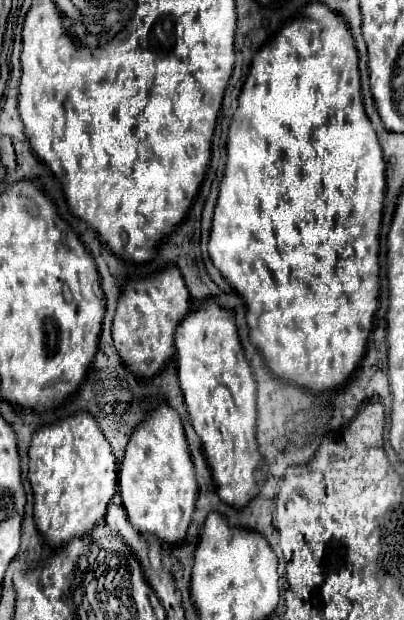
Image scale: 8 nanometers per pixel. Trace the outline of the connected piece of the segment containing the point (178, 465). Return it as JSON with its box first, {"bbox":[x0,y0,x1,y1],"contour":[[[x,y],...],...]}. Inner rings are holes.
{"bbox":[118,403,198,543],"contour":[[[160,403],[160,407],[140,423],[140,429],[132,433],[120,463],[118,489],[136,531],[150,533],[164,543],[184,541],[192,521],[198,483],[180,417],[168,403]]]}

